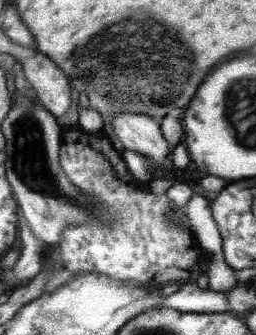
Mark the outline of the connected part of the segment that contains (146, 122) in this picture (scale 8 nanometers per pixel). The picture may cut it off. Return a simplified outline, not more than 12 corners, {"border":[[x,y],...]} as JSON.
{"border":[[113,114],[111,129],[125,150],[155,165],[169,155],[158,119]]}

